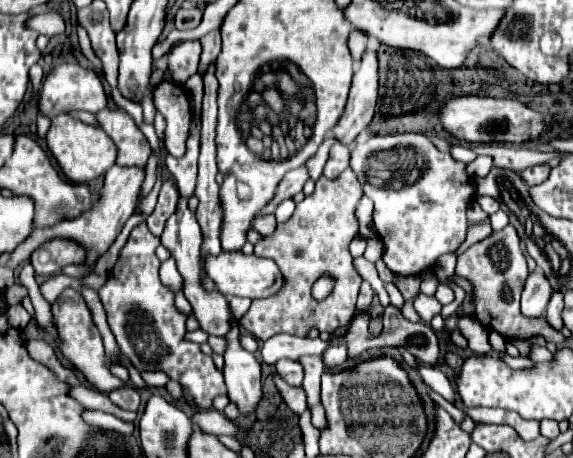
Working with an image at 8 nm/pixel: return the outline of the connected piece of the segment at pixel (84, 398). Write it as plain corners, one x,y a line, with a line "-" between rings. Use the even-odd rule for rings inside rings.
88,385
71,386
69,394
87,409
113,414
125,422
133,423
136,419
135,412
126,411
115,406
105,393
99,392

